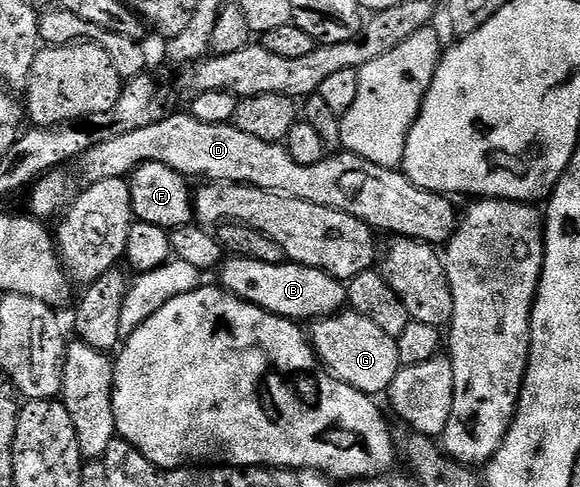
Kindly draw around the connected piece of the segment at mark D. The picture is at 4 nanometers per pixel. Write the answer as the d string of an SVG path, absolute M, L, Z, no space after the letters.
M172 112L149 126L134 128L133 131L116 135L90 148L82 158L89 183L124 178L147 162L166 164L166 168L174 168L174 172L184 175L189 180L204 178L200 180L237 182L243 186L253 186L275 194L285 194L291 198L306 200L310 204L322 204L322 208L341 210L362 220L377 232L385 230L388 236L413 238L415 242L425 242L427 246L437 248L447 247L461 220L458 210L456 214L456 206L452 203L455 201L451 197L418 188L405 176L403 169L382 168L378 164L370 164L370 160L362 160L356 154L347 152L336 152L331 156L325 156L318 164L298 164L298 160L290 156L287 145L258 140L258 136L250 136L242 132L242 128L227 122L203 123L191 112L184 112L184 114Z

